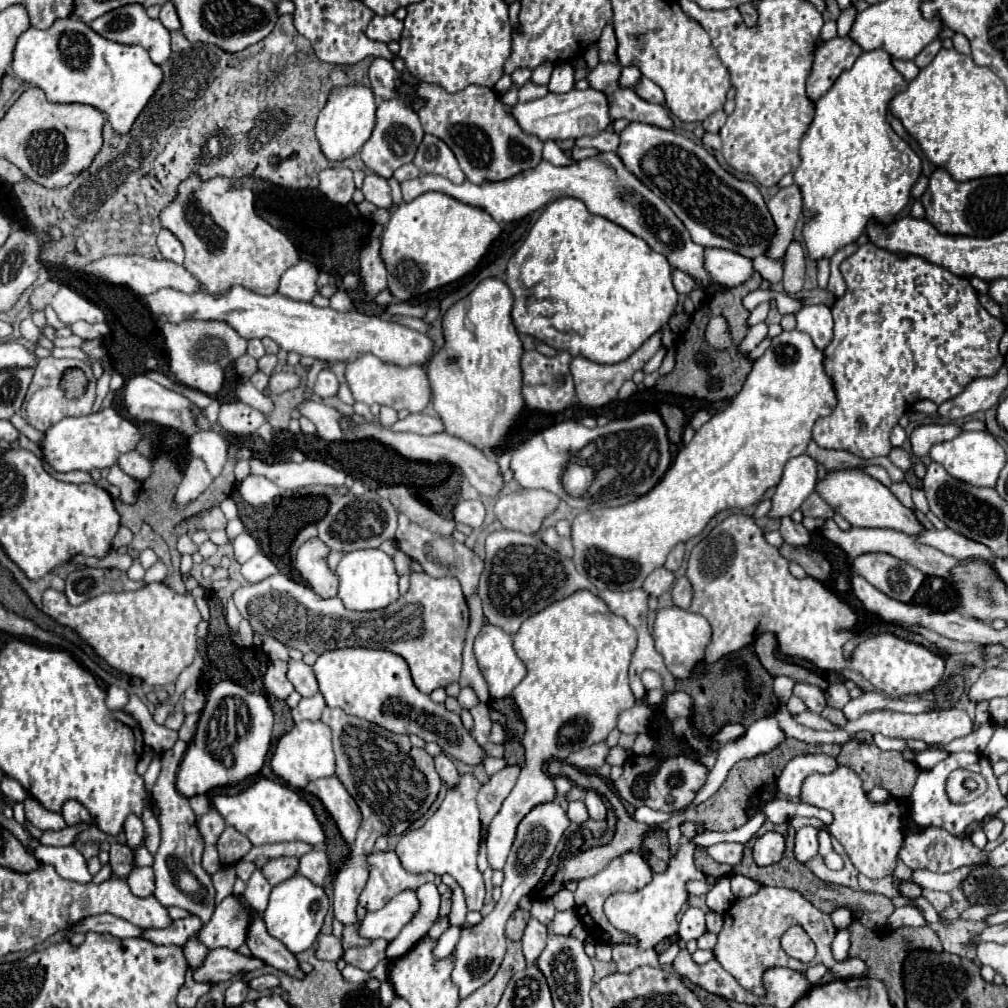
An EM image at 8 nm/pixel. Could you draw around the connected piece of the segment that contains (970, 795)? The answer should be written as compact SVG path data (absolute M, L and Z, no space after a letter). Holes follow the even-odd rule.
M953 770L953 772L949 774L949 782L947 782L947 788L945 788L945 790L947 790L947 794L949 794L949 800L953 803L971 802L971 800L975 800L977 796L981 796L981 794L985 792L985 786L987 786L987 782L985 782L983 776L973 774L973 772L969 772L969 770ZM965 778L977 780L979 788L977 788L975 792L967 792L967 790L963 788L963 780L965 780Z

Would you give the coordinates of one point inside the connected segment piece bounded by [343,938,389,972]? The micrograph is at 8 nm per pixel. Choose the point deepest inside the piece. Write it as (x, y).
(373, 954)

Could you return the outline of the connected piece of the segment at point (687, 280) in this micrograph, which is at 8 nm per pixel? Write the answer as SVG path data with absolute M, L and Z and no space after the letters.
M673 268L671 278L673 278L673 286L675 286L675 290L677 290L679 294L689 294L693 288L697 288L695 282L693 282L693 278L691 278L689 274L677 270L677 268Z

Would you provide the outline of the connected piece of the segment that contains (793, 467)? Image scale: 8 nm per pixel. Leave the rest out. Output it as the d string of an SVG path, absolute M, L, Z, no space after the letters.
M807 454L791 458L785 468L781 482L771 498L771 510L767 512L769 518L785 518L791 516L803 500L815 492L817 484L817 464Z

